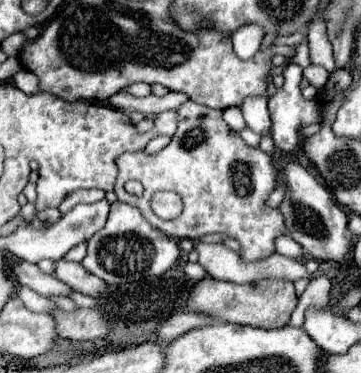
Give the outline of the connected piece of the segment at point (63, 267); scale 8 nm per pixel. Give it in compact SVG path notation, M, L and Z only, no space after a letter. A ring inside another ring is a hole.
M58 260L54 268L54 276L68 284L72 290L88 294L88 296L98 296L100 292L106 292L108 284L90 274L80 262L70 262L70 260Z

